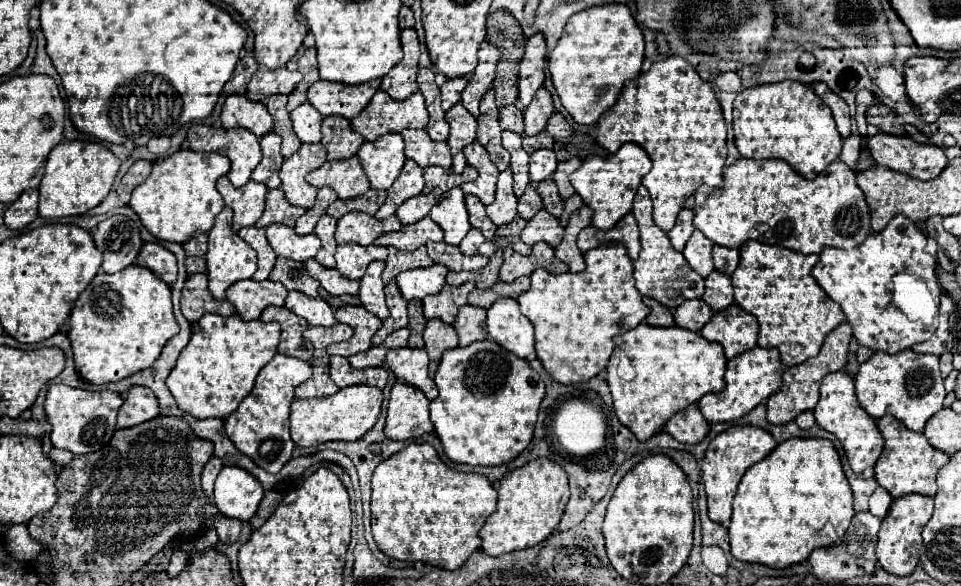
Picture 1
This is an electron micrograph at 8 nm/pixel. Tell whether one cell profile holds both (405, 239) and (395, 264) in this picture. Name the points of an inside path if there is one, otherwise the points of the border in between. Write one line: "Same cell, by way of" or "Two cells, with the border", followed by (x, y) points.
Two cells, with the border (388, 248), (391, 246), (400, 249), (401, 251), (416, 251), (417, 249), (419, 249), (419, 247), (426, 246)

